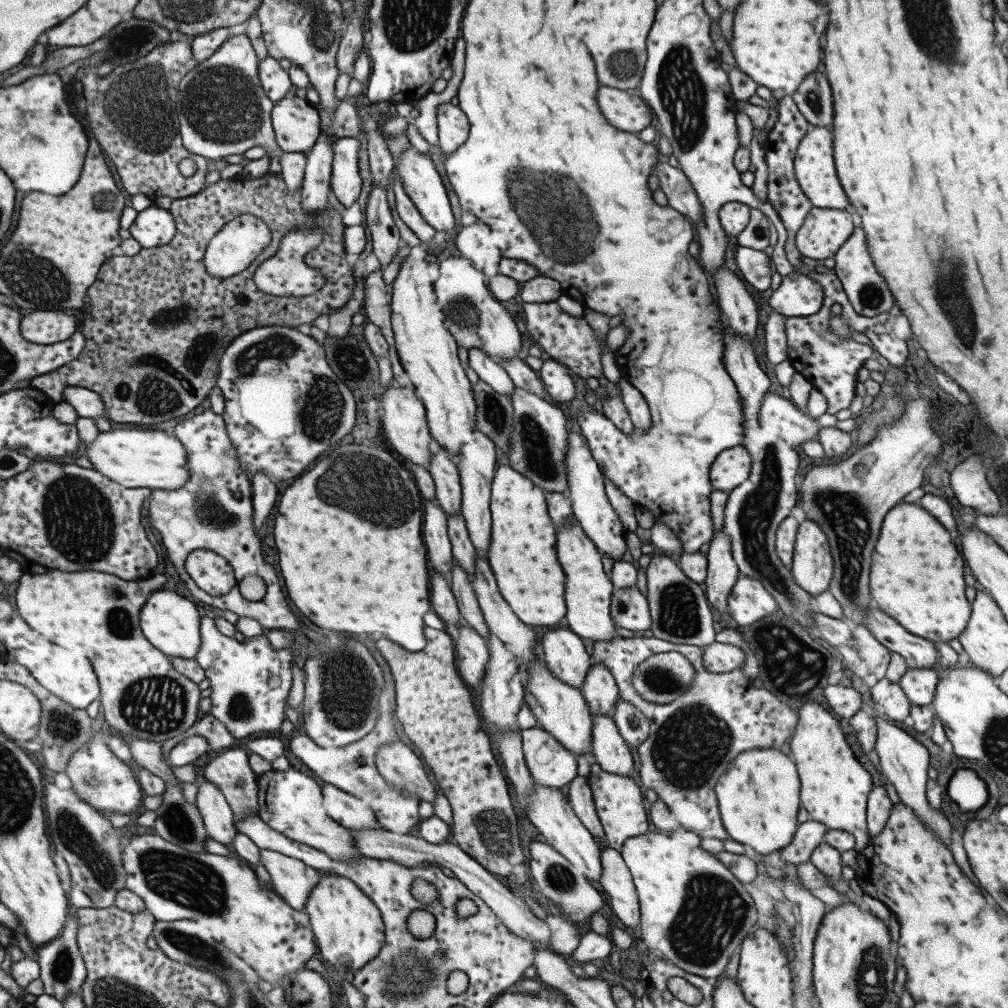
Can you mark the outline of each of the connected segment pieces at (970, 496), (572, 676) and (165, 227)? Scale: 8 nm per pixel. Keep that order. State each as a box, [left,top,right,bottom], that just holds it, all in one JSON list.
[[950,456,1000,514],[539,626,593,690],[127,203,176,248]]

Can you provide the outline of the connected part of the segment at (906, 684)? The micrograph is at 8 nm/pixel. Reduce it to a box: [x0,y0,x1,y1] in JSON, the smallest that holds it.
[897,668,939,705]

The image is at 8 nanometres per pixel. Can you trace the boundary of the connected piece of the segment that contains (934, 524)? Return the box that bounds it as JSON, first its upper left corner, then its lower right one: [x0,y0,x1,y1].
[869,502,971,643]

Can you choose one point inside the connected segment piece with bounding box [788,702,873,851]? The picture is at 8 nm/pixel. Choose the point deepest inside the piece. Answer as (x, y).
(835, 786)

